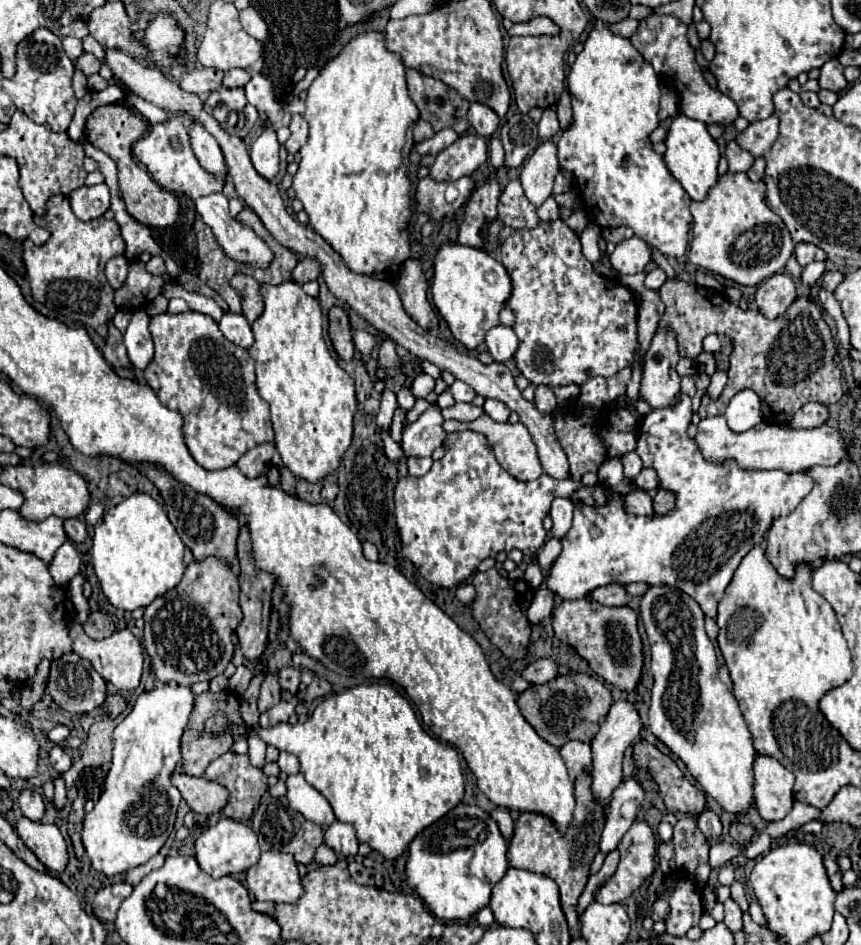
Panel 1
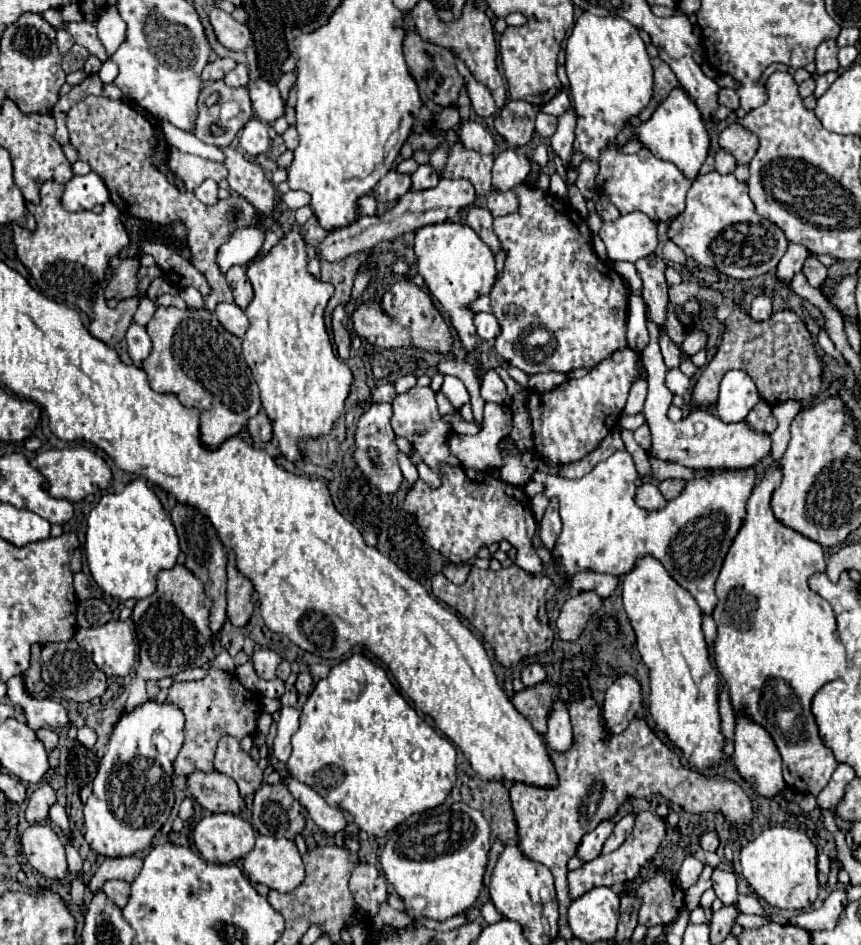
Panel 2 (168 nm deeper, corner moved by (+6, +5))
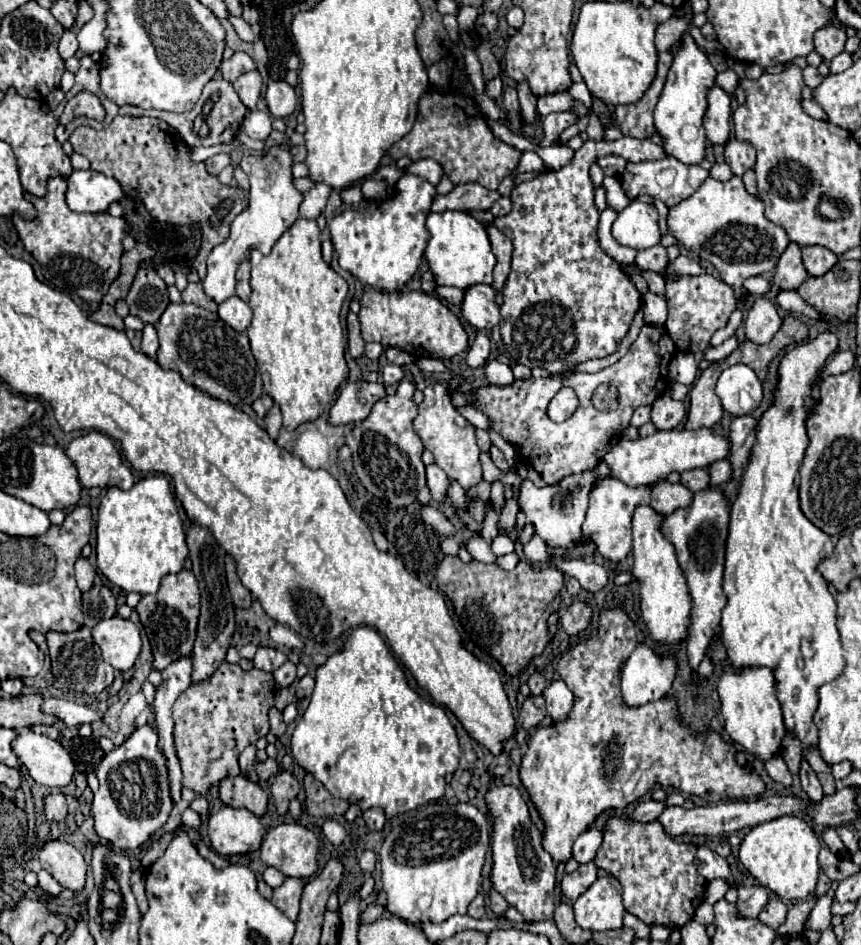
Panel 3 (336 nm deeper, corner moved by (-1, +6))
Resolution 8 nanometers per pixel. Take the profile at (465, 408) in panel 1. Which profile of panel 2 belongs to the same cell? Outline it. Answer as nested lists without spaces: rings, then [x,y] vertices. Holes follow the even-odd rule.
[[[412,387],[410,391],[396,395],[392,401],[394,405],[394,415],[392,415],[392,429],[396,435],[406,437],[408,441],[414,443],[416,451],[420,453],[422,461],[432,469],[440,473],[442,465],[460,465],[460,461],[451,453],[448,441],[452,434],[452,427],[444,422],[436,407],[436,397],[430,387]]]

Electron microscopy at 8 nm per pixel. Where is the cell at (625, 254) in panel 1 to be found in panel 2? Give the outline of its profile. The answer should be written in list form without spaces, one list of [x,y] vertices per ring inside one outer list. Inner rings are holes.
[[[640,213],[620,215],[616,221],[604,221],[600,229],[600,239],[608,249],[612,261],[638,261],[656,251],[656,223]]]

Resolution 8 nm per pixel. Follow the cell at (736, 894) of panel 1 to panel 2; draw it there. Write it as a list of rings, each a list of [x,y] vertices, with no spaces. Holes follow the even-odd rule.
[[[738,895],[738,905],[742,913],[750,913],[750,915],[762,915],[764,907],[760,905],[760,901],[756,897],[750,895]]]

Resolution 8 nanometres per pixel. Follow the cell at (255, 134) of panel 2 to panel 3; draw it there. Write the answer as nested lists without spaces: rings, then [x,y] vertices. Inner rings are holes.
[[[253,110],[243,120],[243,130],[253,140],[267,140],[271,134],[271,116],[261,110]]]

